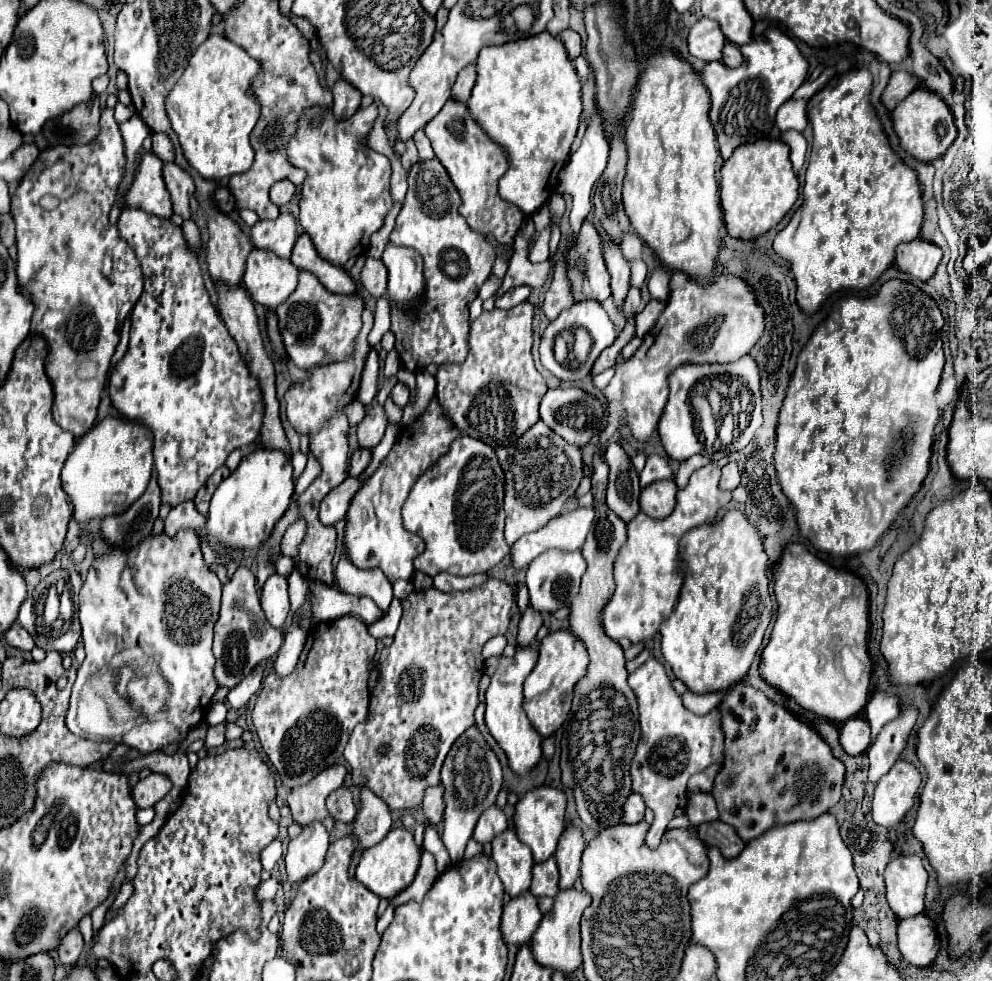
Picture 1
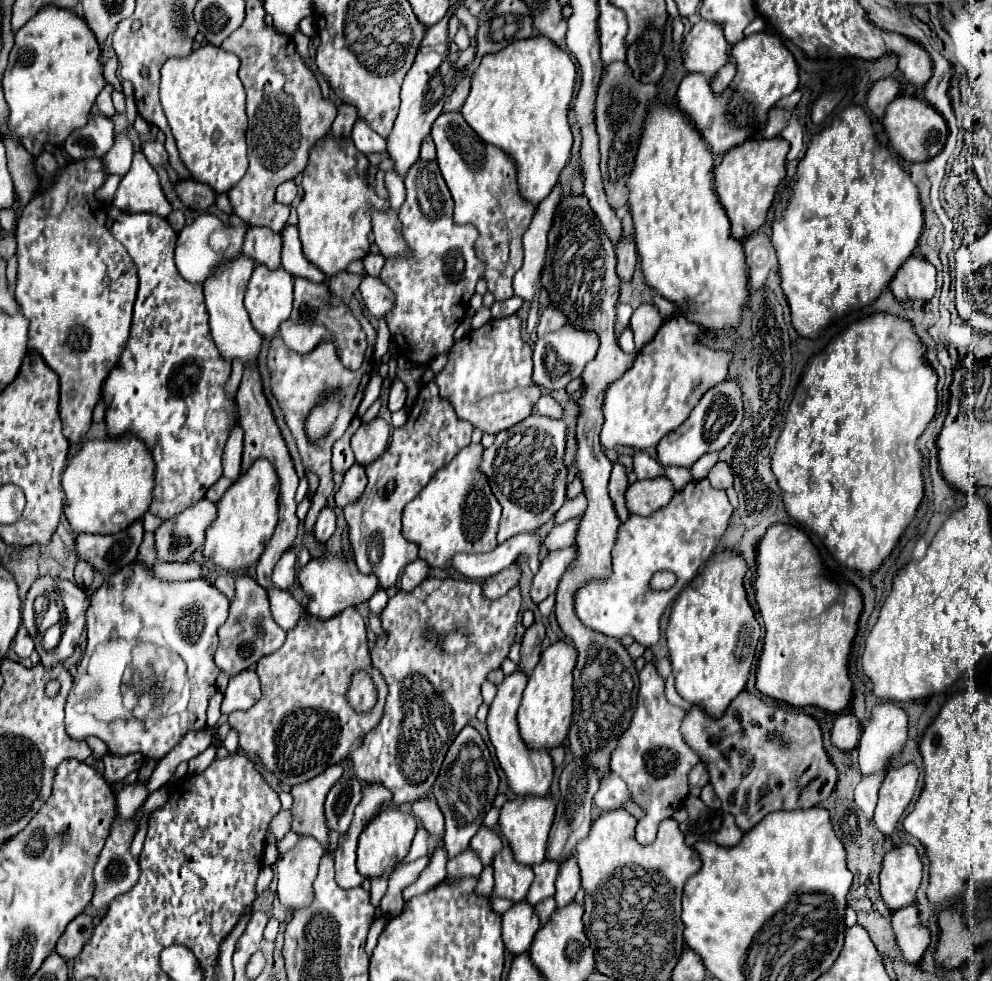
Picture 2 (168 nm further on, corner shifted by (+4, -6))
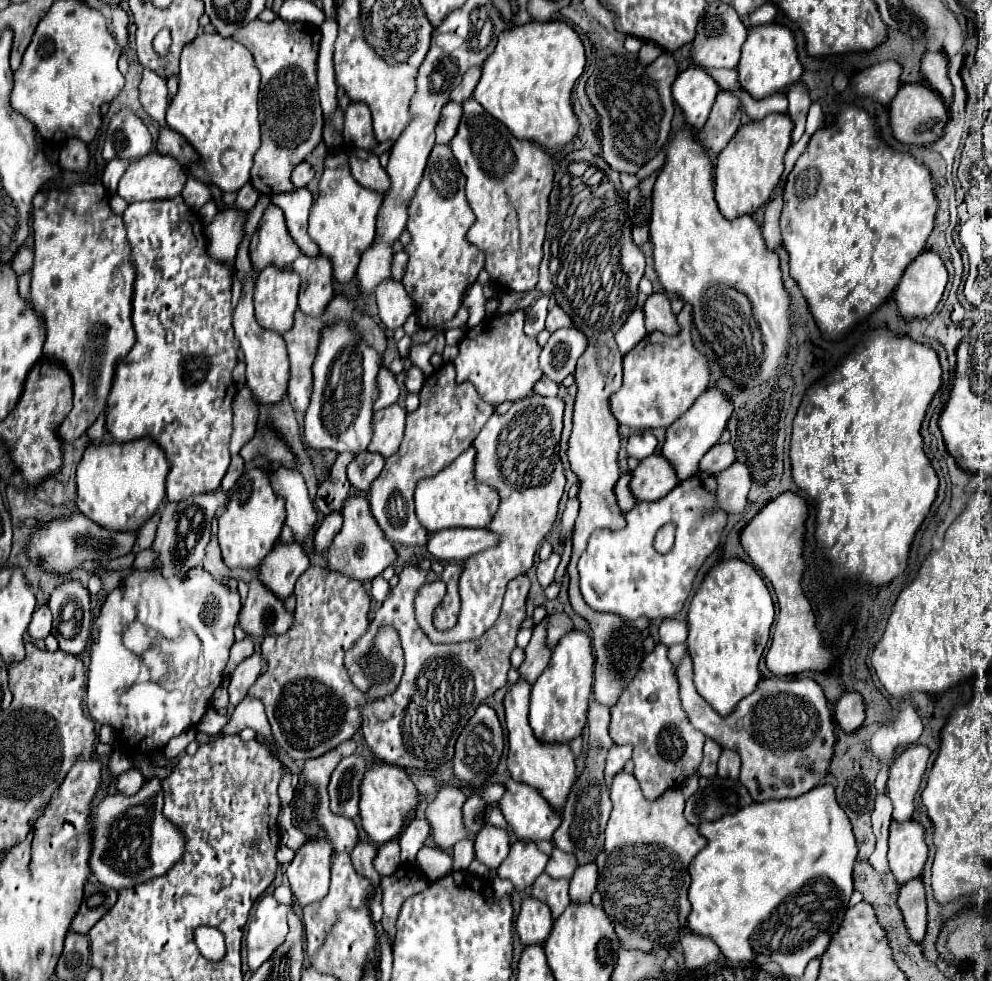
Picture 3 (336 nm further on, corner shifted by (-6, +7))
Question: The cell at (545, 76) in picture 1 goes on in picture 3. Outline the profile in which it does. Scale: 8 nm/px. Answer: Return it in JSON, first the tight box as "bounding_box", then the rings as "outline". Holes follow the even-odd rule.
{"bounding_box":[473,21,585,157],"outline":[[[531,21],[499,35],[495,51],[483,63],[483,75],[473,99],[517,139],[533,141],[555,157],[579,131],[579,119],[571,105],[571,89],[583,69],[585,49],[573,27],[563,21]]]}

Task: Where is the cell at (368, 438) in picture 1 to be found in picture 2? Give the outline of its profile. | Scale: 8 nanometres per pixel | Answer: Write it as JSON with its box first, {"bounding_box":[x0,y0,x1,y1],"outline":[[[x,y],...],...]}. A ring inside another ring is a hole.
{"bounding_box":[351,416,389,466],"outline":[[[377,416],[371,422],[363,422],[351,438],[355,462],[361,466],[369,466],[385,452],[387,442],[389,442],[389,424],[383,418]]]}

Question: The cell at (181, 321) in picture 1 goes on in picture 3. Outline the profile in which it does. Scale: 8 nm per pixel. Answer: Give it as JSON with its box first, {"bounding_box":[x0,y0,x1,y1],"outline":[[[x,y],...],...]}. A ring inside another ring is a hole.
{"bounding_box":[105,197,239,501],"outline":[[[181,197],[131,203],[123,213],[123,223],[137,269],[133,293],[133,327],[137,343],[117,365],[107,399],[105,427],[117,443],[133,441],[145,435],[157,439],[171,467],[167,477],[167,501],[181,501],[189,495],[219,489],[231,461],[231,403],[235,397],[231,371],[237,365],[239,351],[231,327],[231,275],[225,267],[217,267],[217,263],[205,255],[203,223]]]}

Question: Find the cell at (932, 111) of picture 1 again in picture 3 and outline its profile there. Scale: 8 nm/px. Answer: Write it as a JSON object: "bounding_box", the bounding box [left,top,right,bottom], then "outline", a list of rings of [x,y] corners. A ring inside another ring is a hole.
{"bounding_box":[889,83,949,145],"outline":[[[919,83],[903,85],[895,95],[889,111],[891,111],[891,127],[895,139],[907,145],[929,145],[937,141],[943,135],[945,123],[949,119],[949,111],[943,105],[941,97],[931,87]]]}

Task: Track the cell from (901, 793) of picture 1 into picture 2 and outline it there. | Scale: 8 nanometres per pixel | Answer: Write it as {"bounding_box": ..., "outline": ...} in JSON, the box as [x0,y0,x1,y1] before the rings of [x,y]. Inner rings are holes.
{"bounding_box":[875,764,919,836],"outline":[[[903,764],[899,768],[889,768],[885,780],[879,788],[879,802],[875,808],[875,826],[885,836],[891,836],[901,814],[909,806],[917,788],[919,768],[915,764]]]}

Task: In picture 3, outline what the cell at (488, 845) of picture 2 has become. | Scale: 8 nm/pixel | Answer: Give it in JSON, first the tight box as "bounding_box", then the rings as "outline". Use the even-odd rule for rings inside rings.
{"bounding_box":[475,825,509,867],"outline":[[[485,825],[475,839],[475,857],[487,867],[499,867],[509,853],[509,835],[501,827]]]}

